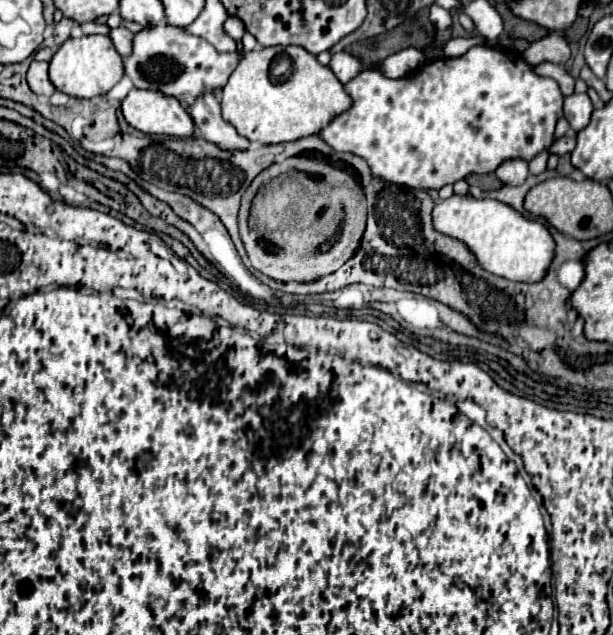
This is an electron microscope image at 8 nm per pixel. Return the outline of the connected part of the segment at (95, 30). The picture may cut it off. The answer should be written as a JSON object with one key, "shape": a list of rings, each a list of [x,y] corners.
{"shape":[[[95,21],[85,22],[81,24],[81,28],[85,35],[90,35],[90,34],[107,35],[110,31],[110,27],[107,24],[100,25]]]}

